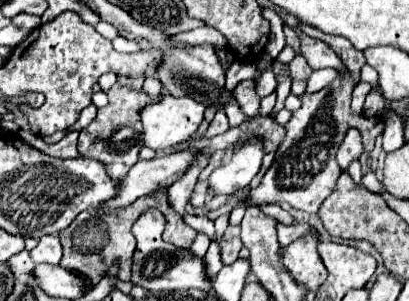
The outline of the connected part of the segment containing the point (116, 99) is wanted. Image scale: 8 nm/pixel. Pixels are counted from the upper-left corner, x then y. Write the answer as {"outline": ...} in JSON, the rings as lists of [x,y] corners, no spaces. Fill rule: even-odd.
{"outline":[[[115,85],[111,87],[111,91],[107,91],[107,97],[109,97],[109,105],[107,107],[101,107],[97,111],[97,117],[79,133],[79,155],[81,157],[87,157],[87,159],[97,159],[105,165],[107,169],[107,175],[111,179],[117,179],[121,181],[127,171],[133,167],[133,163],[139,161],[139,151],[143,147],[143,125],[141,125],[141,117],[139,117],[139,111],[153,103],[143,91],[133,91],[133,89],[127,89],[127,87],[121,87],[121,85]],[[109,143],[121,143],[119,149],[127,151],[127,157],[121,157],[121,155],[105,155],[105,151],[113,149]]]}

